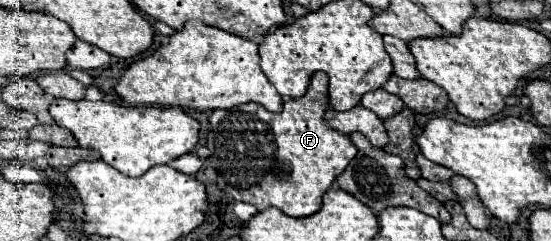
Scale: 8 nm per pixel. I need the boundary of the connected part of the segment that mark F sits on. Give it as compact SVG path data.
M317 71L311 77L307 93L299 99L285 101L281 113L271 113L259 103L243 103L233 109L211 111L209 131L207 135L199 135L201 141L195 151L203 159L203 167L211 167L217 171L217 185L221 191L225 191L237 201L255 205L259 211L267 207L277 207L291 217L307 217L319 211L321 195L331 187L335 177L345 171L345 167L357 153L355 145L347 139L347 135L323 123L323 113L329 107L327 81L327 75Z

